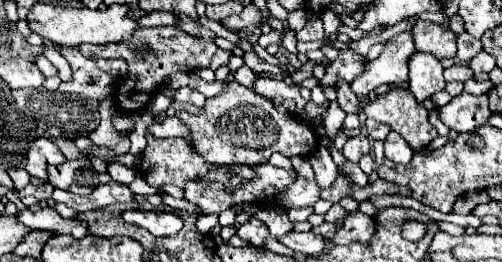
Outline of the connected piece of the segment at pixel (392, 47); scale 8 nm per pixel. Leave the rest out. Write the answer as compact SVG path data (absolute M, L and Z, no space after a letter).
M410 31L394 35L386 45L384 51L380 53L378 59L370 61L366 65L366 71L350 83L350 89L358 97L368 97L372 89L378 85L402 85L408 79L408 61L410 55L414 53L414 39Z

